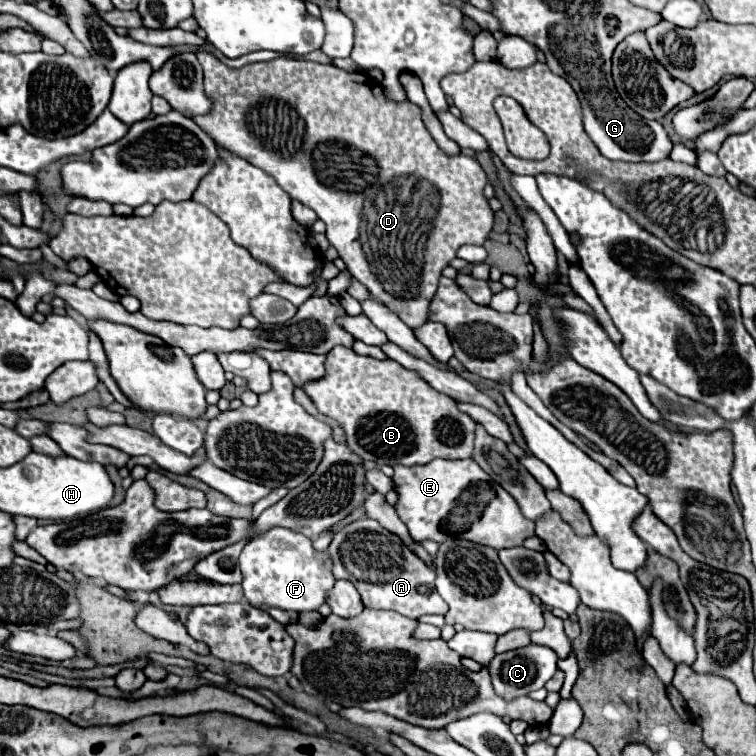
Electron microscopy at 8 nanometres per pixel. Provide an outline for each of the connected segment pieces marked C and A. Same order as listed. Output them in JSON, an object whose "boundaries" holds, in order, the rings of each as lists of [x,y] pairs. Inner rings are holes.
{"boundaries":[[[[528,644],[518,650],[496,654],[494,660],[488,664],[488,668],[490,668],[490,676],[492,676],[496,694],[506,700],[514,700],[518,696],[528,696],[530,692],[542,688],[554,676],[556,662],[558,662],[558,654],[554,654],[554,650],[550,650],[548,646]]],[[[362,518],[344,526],[334,534],[328,552],[334,560],[334,576],[350,580],[358,588],[366,608],[394,610],[408,618],[448,612],[446,602],[434,586],[436,570],[424,564],[396,534],[384,530],[376,520]]]]}

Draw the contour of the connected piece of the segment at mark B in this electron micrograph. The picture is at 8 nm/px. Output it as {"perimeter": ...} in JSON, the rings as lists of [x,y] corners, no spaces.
{"perimeter":[[[334,346],[326,354],[326,374],[320,380],[306,382],[302,390],[316,404],[318,412],[342,426],[346,444],[362,460],[372,460],[378,466],[414,466],[434,458],[472,456],[476,422],[454,406],[456,400],[430,388],[414,370],[398,366],[392,358],[376,360],[354,354],[352,348]]]}

